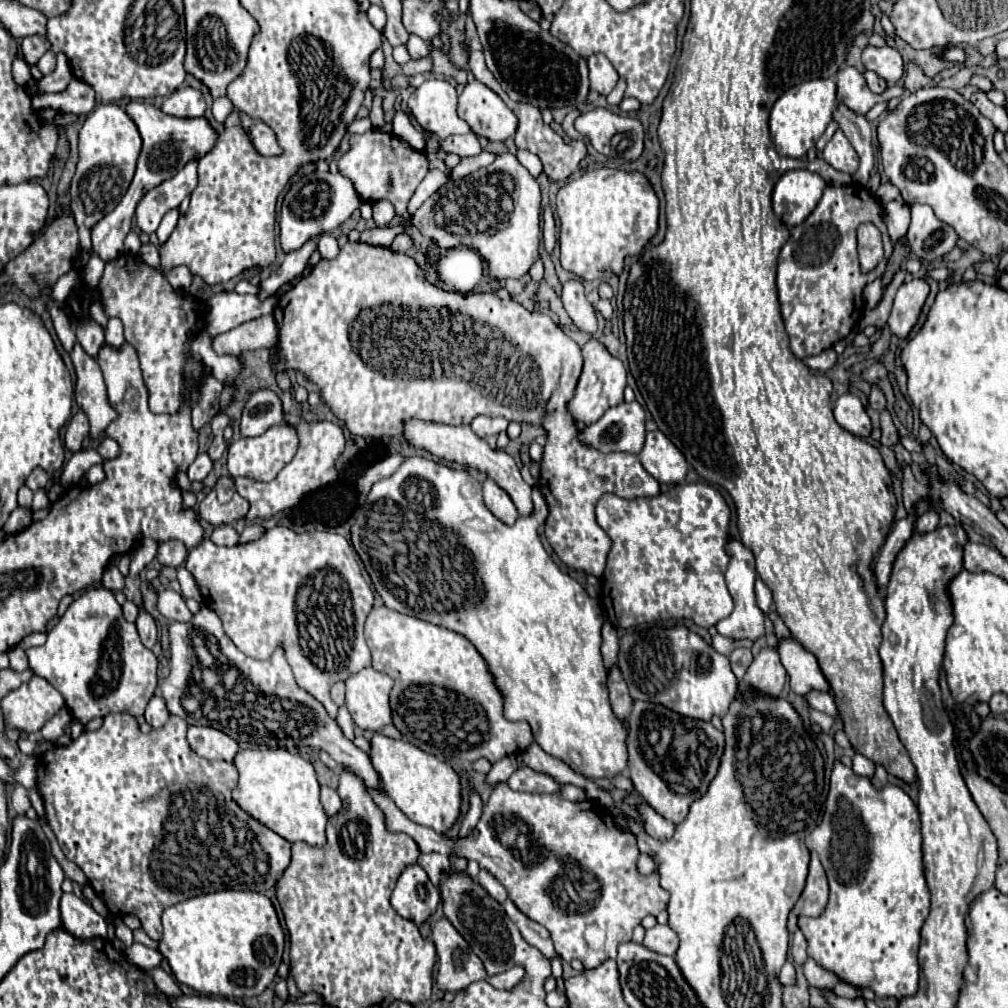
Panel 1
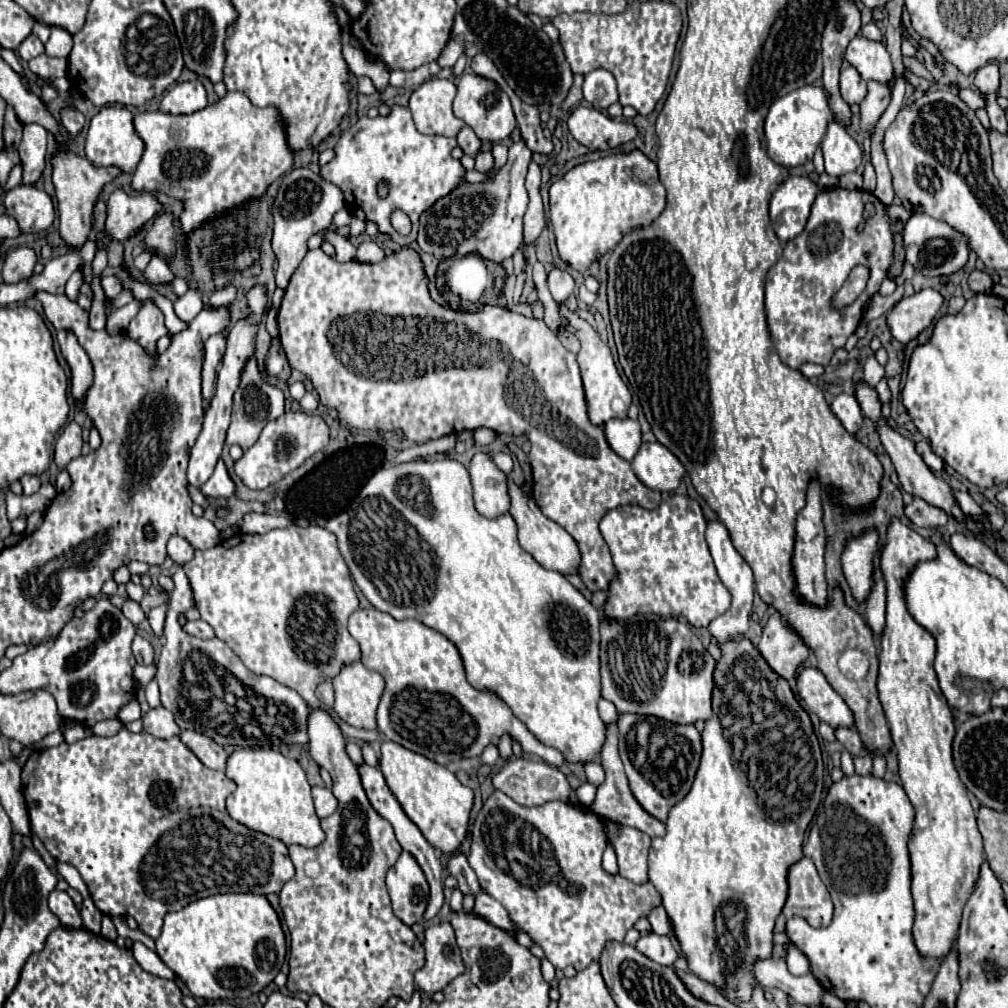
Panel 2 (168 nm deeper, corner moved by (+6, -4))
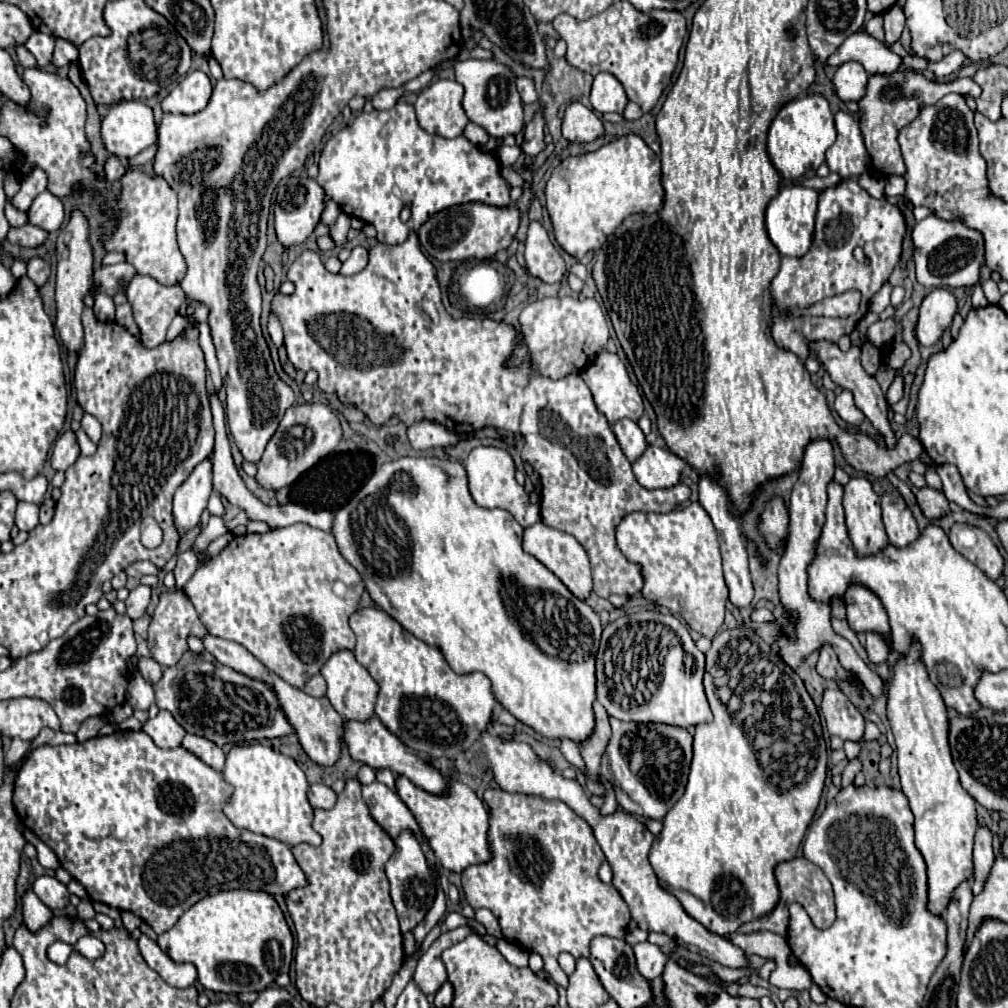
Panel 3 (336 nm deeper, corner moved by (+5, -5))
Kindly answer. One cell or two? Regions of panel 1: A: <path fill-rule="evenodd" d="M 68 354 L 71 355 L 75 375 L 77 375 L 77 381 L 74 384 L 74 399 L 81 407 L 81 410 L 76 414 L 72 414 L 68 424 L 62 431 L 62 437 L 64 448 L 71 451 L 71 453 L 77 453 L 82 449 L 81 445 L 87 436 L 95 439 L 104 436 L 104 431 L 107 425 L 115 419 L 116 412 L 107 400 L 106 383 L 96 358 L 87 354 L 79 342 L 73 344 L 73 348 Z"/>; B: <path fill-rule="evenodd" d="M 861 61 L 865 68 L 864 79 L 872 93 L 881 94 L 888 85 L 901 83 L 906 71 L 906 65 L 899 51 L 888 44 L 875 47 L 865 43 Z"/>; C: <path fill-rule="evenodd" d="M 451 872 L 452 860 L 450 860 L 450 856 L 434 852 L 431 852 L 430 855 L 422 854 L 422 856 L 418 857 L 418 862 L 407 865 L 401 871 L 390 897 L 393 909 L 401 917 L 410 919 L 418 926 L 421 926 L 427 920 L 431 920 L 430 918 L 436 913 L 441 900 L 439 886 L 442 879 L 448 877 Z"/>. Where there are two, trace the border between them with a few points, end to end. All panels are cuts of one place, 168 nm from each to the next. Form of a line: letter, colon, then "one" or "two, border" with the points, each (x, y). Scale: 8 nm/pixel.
A: two, border (81, 409), (88, 418), (90, 435)
B: two, border (865, 70), (873, 70), (888, 84)
C: two, border (418, 862), (428, 878), (438, 887)

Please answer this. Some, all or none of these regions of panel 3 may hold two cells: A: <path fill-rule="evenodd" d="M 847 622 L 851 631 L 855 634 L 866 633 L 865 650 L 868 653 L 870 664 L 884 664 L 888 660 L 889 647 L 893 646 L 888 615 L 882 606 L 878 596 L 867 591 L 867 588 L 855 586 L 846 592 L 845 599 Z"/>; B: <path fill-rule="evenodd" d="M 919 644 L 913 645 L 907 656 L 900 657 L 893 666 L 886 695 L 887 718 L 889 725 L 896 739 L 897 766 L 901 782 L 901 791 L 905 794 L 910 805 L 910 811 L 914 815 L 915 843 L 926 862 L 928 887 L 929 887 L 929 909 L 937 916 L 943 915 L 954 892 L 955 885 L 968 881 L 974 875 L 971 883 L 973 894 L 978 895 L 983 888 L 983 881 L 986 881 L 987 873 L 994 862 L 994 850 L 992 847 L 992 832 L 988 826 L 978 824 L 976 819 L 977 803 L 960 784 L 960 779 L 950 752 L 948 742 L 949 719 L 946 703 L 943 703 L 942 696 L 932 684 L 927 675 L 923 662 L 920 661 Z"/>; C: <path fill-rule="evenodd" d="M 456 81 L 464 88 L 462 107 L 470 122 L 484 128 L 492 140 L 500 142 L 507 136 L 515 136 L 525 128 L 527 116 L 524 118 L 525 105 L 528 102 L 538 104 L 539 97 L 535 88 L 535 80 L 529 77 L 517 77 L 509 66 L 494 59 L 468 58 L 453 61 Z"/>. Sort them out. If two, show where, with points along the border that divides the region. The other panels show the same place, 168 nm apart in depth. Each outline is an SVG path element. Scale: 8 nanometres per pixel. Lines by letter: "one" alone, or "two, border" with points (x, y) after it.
A: two, border (866, 633), (877, 633), (889, 646)
B: two, border (979, 825), (975, 829), (972, 844), (973, 874)
C: two, border (517, 77), (516, 88), (524, 105)

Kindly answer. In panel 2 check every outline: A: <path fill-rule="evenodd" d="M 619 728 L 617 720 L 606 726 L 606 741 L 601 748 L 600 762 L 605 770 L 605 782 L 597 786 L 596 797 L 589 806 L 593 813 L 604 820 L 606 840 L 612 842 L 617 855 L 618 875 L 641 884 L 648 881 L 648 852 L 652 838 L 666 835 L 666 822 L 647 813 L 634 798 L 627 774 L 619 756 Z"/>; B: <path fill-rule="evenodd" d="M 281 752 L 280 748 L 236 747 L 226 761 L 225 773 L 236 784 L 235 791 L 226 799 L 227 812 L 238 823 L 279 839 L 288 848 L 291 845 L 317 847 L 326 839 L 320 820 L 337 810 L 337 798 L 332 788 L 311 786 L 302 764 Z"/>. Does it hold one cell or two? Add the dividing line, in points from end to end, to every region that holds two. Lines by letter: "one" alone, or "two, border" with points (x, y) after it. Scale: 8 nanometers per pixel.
A: two, border (605, 821), (607, 819), (616, 824), (633, 826), (651, 838)
B: two, border (312, 786), (311, 797), (313, 806), (316, 815), (320, 819)

